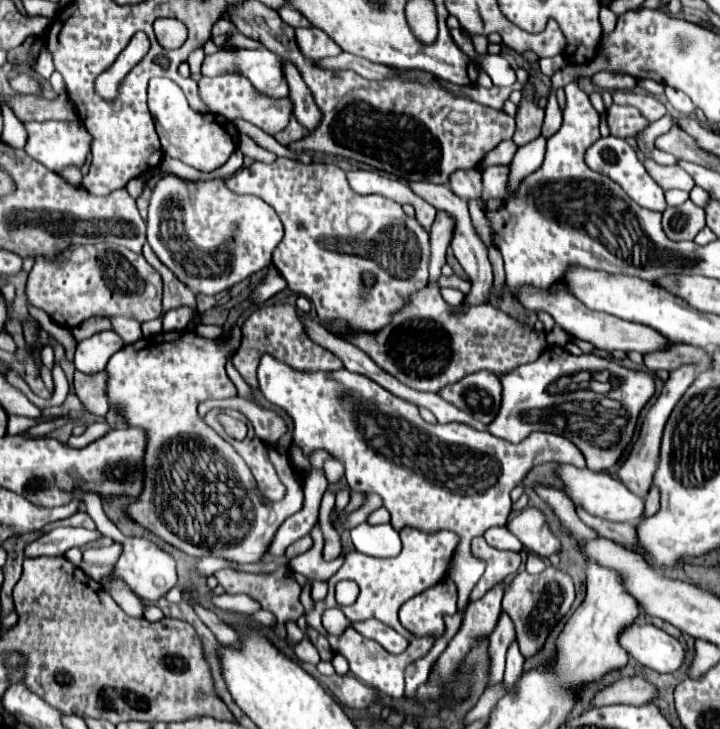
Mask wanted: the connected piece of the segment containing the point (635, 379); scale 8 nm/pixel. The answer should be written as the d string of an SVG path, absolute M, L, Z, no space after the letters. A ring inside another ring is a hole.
M548 345L538 361L520 365L518 369L500 377L502 383L502 405L498 417L486 427L486 431L494 437L500 437L510 443L520 443L532 431L546 431L554 435L562 435L570 439L586 457L586 465L592 471L608 471L614 467L630 445L640 411L656 393L654 373L634 371L618 365L612 359L604 359L598 355L570 355L564 347ZM580 371L610 371L612 389L606 395L598 395L592 389L566 391L562 385L562 377L572 377ZM606 401L610 401L610 409L606 409Z

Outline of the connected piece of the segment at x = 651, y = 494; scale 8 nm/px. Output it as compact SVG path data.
M652 485L650 491L648 491L648 497L646 497L646 513L644 513L642 519L652 517L658 509L660 509L660 493L658 493L658 487Z

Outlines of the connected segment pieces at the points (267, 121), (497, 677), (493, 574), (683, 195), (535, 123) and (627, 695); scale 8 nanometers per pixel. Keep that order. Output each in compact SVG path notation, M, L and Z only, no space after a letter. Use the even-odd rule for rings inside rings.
M238 71L218 75L214 79L200 79L198 81L198 93L200 93L200 99L206 103L210 113L224 115L228 121L246 119L246 121L258 125L260 129L264 129L270 135L276 135L278 131L286 129L286 125L292 117L292 109L294 109L292 101L288 97L286 99L272 99L272 97L266 97L266 95L258 93L252 87L252 83Z
M502 611L492 635L490 635L490 685L500 683L504 675L504 661L506 661L506 649L516 639L514 625L510 617Z
M474 537L471 542L471 551L475 557L482 557L488 567L484 571L484 575L480 577L480 581L477 582L472 590L469 600L476 601L486 594L486 591L490 591L494 585L502 583L504 579L510 579L512 575L518 573L520 569L520 553L514 553L514 551L500 551L500 549L494 549L486 543L484 537Z
M668 189L666 191L666 203L668 205L682 205L684 201L688 199L688 193L686 191L680 191L680 189Z
M526 83L522 101L518 103L518 111L516 111L516 133L512 137L516 145L526 145L540 135L544 109L534 105L534 93L536 93L536 87Z
M642 675L638 677L626 677L626 681L618 681L616 685L596 693L594 705L612 705L612 703L630 703L630 705L644 705L650 703L658 695L656 687L648 683Z

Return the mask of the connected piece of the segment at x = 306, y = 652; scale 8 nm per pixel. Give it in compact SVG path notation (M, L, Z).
M302 639L298 645L294 645L294 651L296 651L298 659L300 659L300 661L304 661L304 663L312 663L312 665L320 663L318 649L310 643L310 639Z

